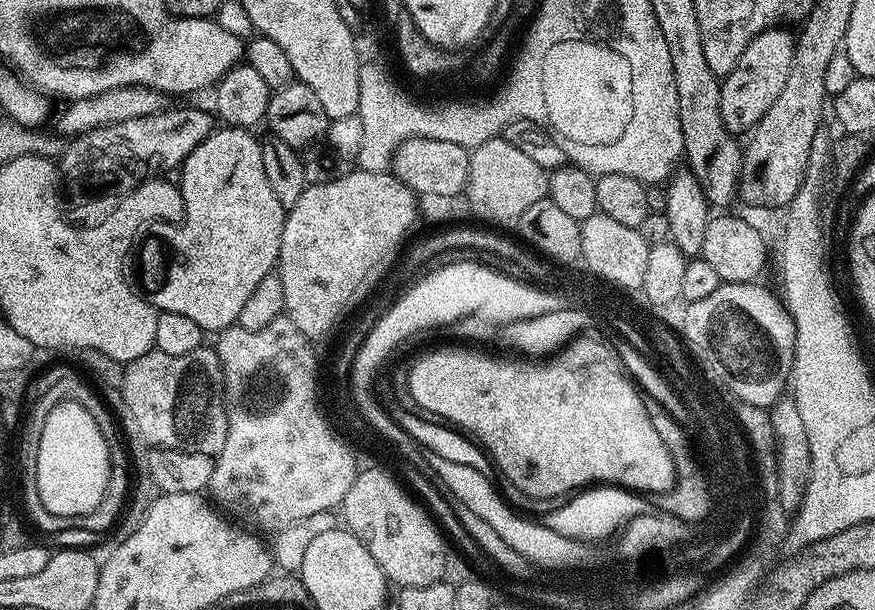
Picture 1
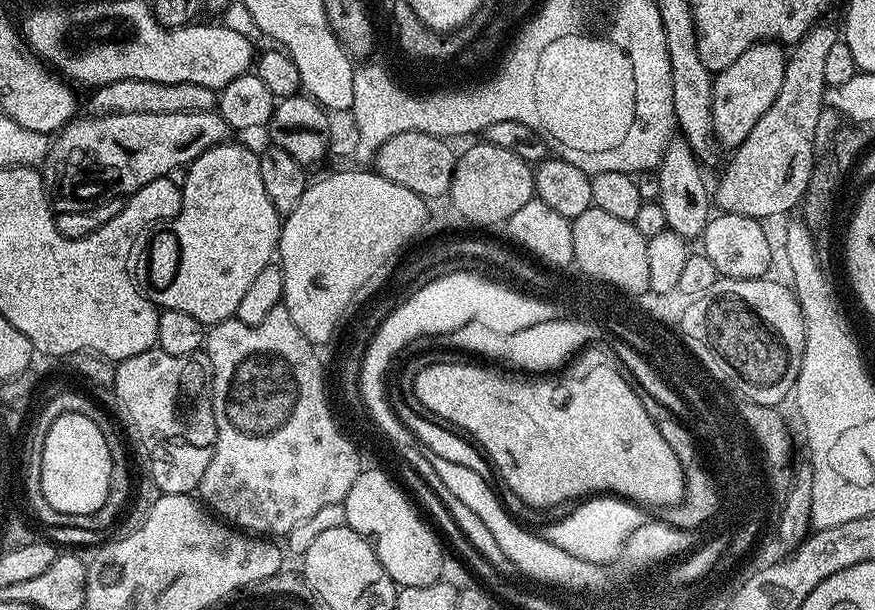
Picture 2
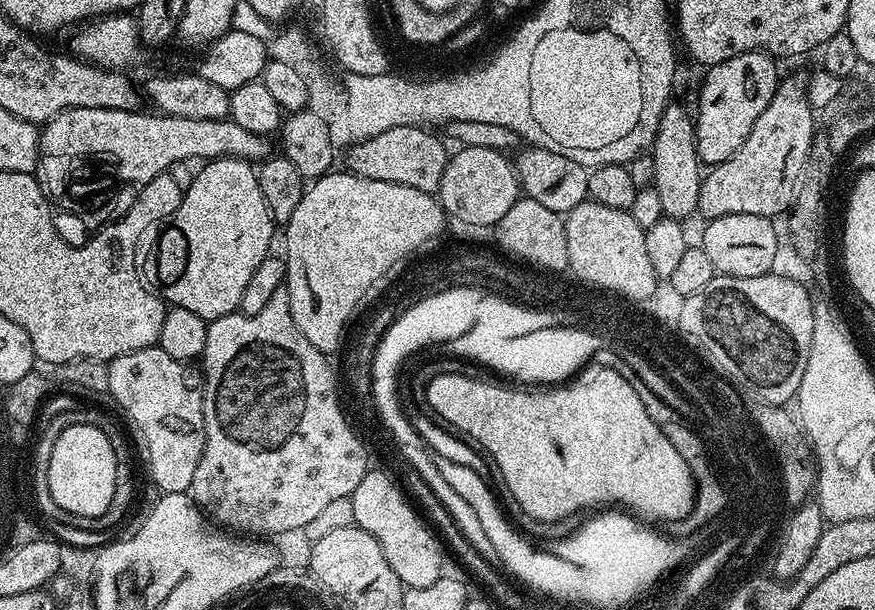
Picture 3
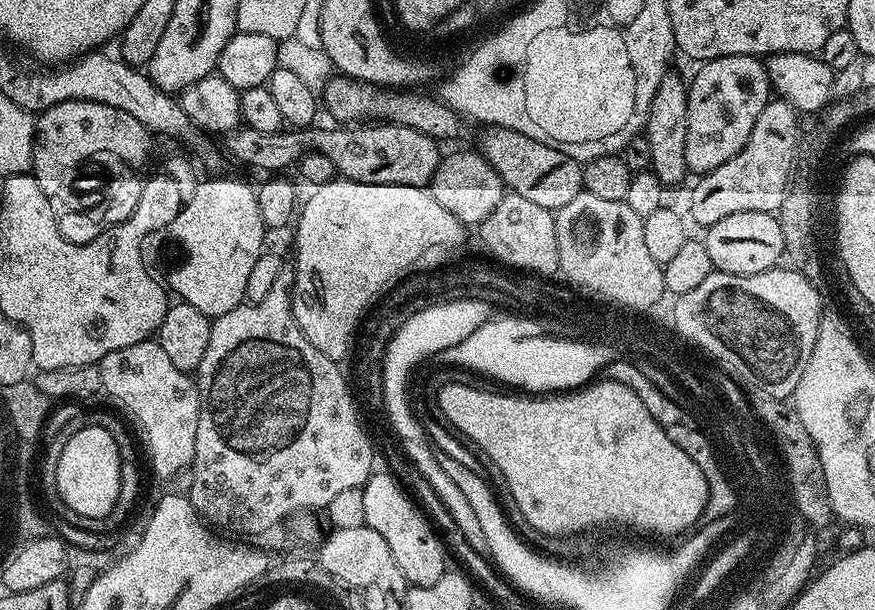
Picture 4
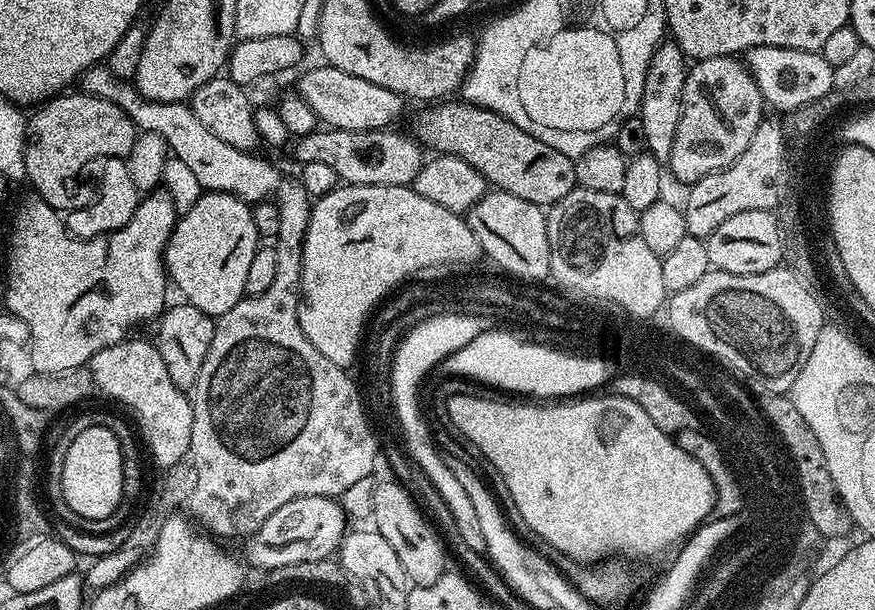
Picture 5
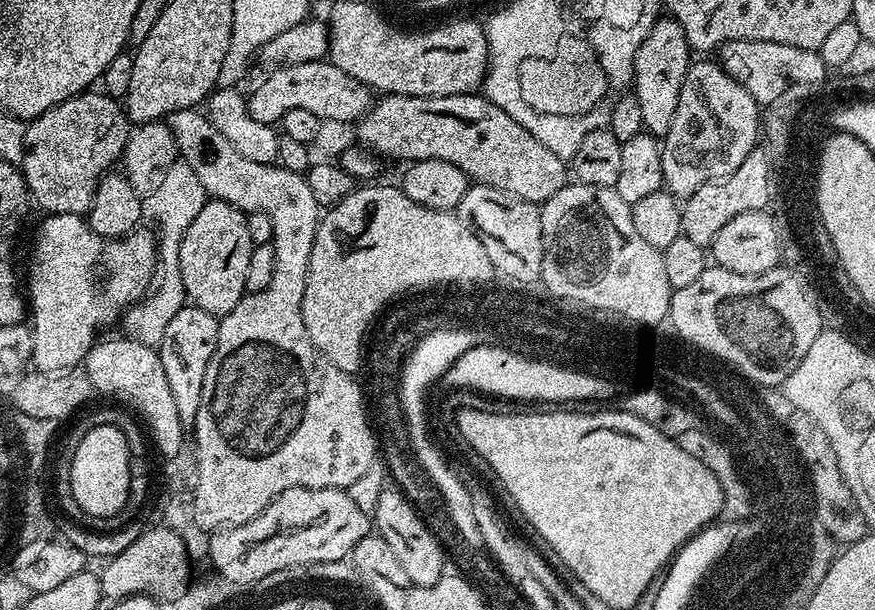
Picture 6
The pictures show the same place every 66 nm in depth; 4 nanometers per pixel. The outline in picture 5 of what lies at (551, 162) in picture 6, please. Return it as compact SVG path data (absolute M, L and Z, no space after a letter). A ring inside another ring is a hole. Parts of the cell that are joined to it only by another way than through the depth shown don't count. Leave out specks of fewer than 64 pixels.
M436 102L425 107L428 109L424 117L417 122L414 136L425 149L433 148L433 153L462 158L481 172L493 189L541 206L557 204L577 187L575 159L554 150L554 146L546 146L546 142L534 138L497 112L467 102L448 103L452 102Z

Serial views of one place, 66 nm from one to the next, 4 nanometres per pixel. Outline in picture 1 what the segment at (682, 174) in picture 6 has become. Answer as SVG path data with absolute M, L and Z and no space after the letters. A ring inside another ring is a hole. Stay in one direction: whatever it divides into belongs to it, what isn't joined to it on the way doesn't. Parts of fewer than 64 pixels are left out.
M777 26L767 28L758 34L742 50L742 58L730 70L728 76L723 77L720 85L720 105L722 106L722 120L734 134L751 133L757 122L774 106L778 94L782 94L782 86L786 86L786 78L790 74L790 62L794 62L796 36L787 32L787 27Z

